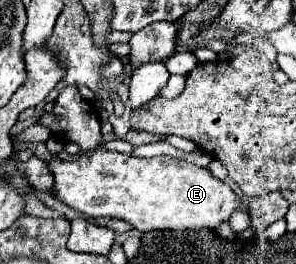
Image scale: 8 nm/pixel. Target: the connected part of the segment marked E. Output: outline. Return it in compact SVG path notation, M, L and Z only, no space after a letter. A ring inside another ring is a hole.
M97 148L95 152L83 154L77 160L51 160L47 162L47 166L55 178L53 196L59 198L63 204L87 214L89 218L125 220L139 232L217 228L221 222L229 220L233 210L239 208L239 198L223 180L213 178L207 168L201 168L187 160L177 160L173 156L135 158L113 150Z

